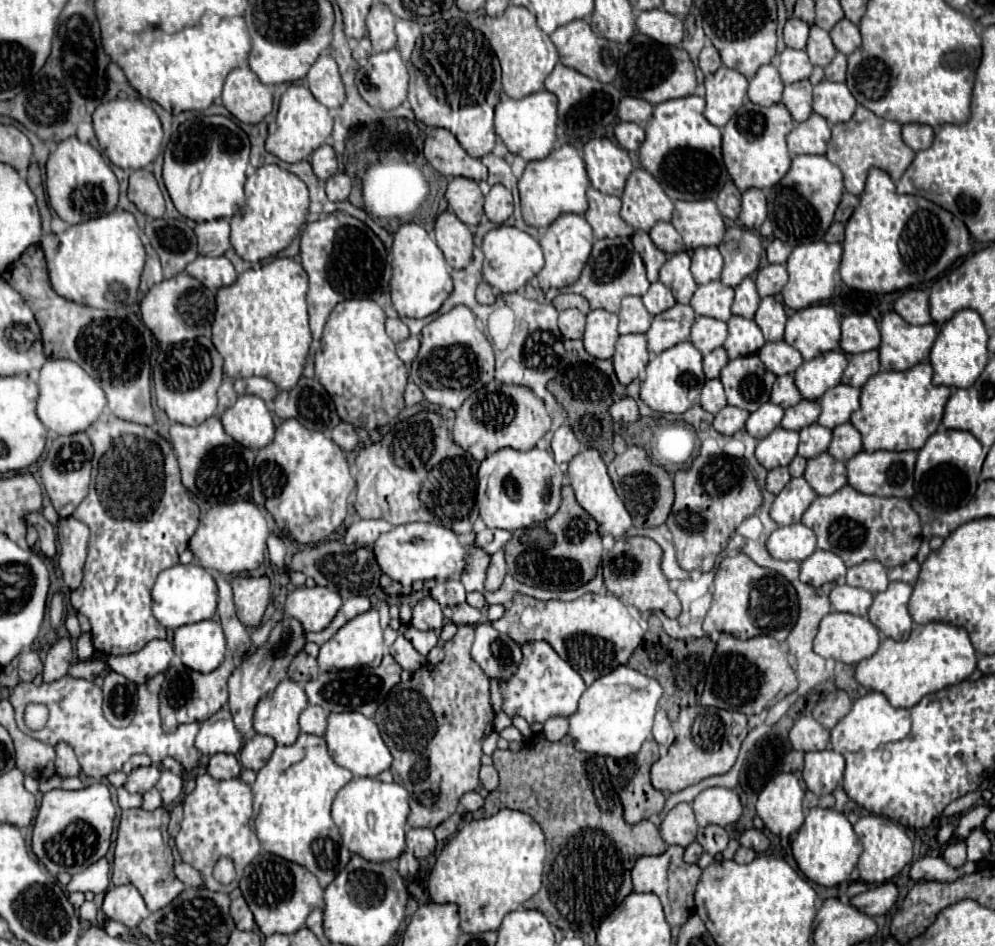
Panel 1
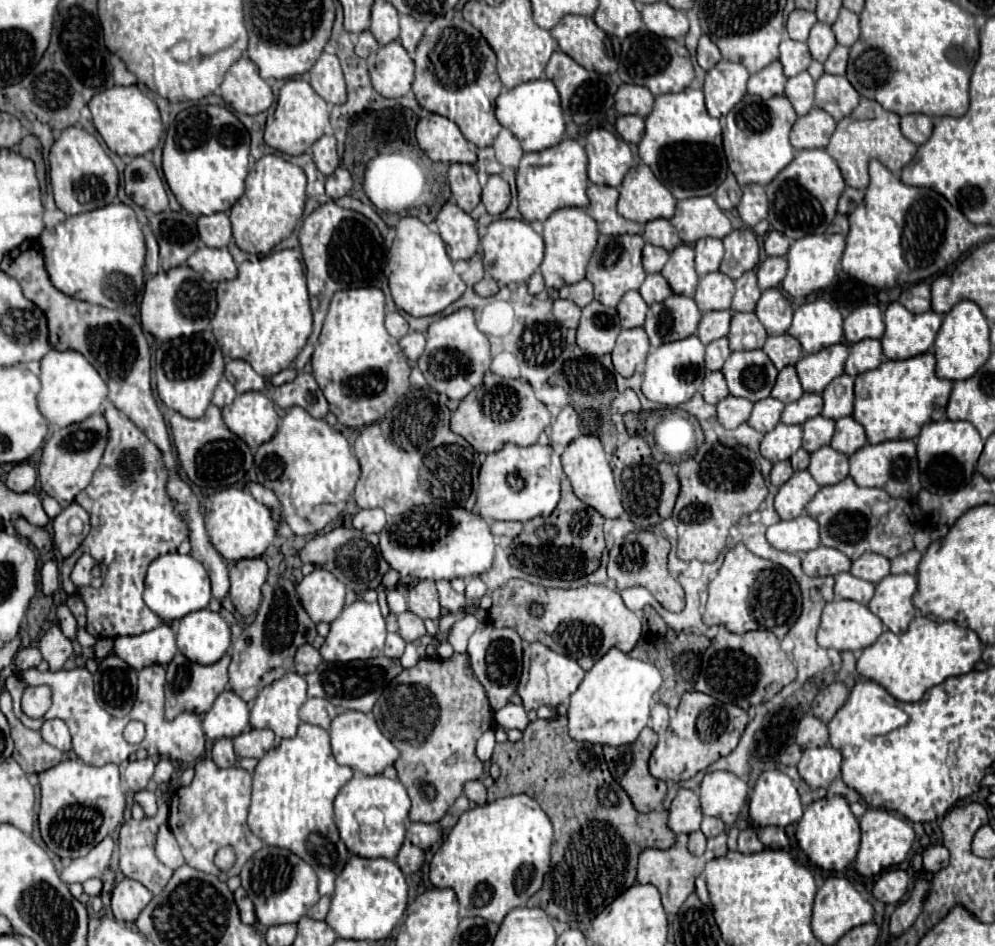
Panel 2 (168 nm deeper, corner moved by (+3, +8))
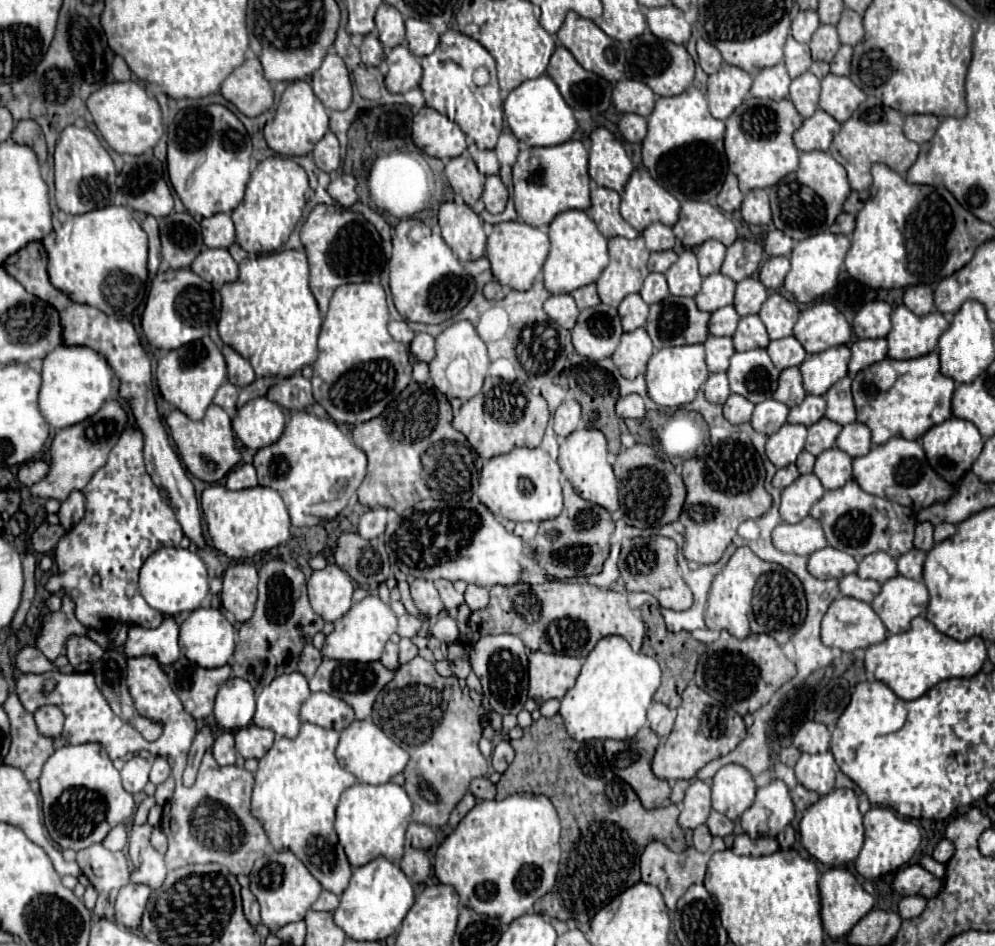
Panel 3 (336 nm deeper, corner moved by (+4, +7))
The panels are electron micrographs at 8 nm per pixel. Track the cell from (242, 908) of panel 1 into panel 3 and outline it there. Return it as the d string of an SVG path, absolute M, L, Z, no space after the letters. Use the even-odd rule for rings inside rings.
M242 888L242 900L244 900L244 916L252 926L260 924L260 910L254 894L248 888Z

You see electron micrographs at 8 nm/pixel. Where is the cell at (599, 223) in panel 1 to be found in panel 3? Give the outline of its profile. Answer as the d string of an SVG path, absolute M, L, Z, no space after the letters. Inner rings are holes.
M594 188L592 190L592 206L586 210L586 214L594 220L598 230L606 238L636 238L638 230L634 230L622 216L620 216L620 196L618 192L610 188Z

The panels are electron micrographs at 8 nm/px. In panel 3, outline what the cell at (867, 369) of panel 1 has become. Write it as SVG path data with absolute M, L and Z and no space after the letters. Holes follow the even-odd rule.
M884 338L878 340L856 340L852 344L852 360L848 364L848 372L850 376L854 376L856 372L860 372L862 368L880 362L888 356L888 344Z

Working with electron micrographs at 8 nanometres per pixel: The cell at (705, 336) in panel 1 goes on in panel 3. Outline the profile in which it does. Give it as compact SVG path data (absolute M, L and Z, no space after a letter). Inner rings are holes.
M724 306L716 312L712 312L712 318L710 318L710 334L712 336L732 336L736 332L736 326L738 326L738 312L734 310L734 306Z

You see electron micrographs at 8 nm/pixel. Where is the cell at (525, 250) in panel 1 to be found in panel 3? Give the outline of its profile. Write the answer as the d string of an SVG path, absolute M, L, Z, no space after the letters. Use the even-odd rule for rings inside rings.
M502 222L502 224L496 224L494 232L488 236L486 256L492 264L494 278L500 284L512 290L530 290L546 262L548 248L550 248L548 234L542 232L540 228L534 228L524 222Z

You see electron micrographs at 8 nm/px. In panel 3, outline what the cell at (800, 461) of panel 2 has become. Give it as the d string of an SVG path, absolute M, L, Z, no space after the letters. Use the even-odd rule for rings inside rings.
M804 450L804 452L798 456L796 466L798 466L800 474L810 474L810 472L812 472L812 468L814 468L814 462L816 462L816 456L812 456L810 452L806 452L806 450Z

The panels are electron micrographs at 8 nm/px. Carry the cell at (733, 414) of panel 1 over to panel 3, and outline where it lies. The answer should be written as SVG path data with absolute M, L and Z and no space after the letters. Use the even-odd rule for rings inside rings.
M730 394L730 398L724 404L724 418L732 424L744 424L750 420L754 410L754 404L750 400L746 400L740 394Z

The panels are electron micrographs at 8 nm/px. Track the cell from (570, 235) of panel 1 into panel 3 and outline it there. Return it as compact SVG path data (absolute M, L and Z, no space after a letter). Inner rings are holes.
M566 210L550 224L550 254L544 264L544 284L550 294L570 294L598 280L608 262L608 240L582 210Z

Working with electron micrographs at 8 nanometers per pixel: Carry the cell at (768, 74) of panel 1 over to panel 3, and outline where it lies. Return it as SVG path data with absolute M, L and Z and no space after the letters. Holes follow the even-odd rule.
M776 64L772 68L764 68L752 84L752 96L756 98L772 98L772 100L782 100L788 96L790 88L790 76L786 72L784 64Z

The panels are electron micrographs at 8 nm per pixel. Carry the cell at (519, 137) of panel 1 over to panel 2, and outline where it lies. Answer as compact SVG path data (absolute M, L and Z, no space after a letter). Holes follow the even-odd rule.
M537 79L521 83L509 91L503 91L495 101L495 115L497 121L509 129L521 143L523 151L543 151L551 145L557 145L563 137L565 123L563 123L563 111L559 105L559 93L549 79Z

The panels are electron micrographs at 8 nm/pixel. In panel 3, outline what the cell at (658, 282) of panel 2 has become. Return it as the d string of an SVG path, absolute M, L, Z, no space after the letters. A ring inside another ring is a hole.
M648 274L648 278L644 280L644 286L640 290L640 296L644 298L646 304L662 302L662 298L670 296L670 290L666 286L664 274Z

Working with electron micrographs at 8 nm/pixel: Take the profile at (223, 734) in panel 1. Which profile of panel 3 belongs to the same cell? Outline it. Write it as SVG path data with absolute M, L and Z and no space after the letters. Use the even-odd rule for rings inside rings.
M230 676L216 696L216 724L224 730L246 728L252 722L256 708L256 696L250 682Z

